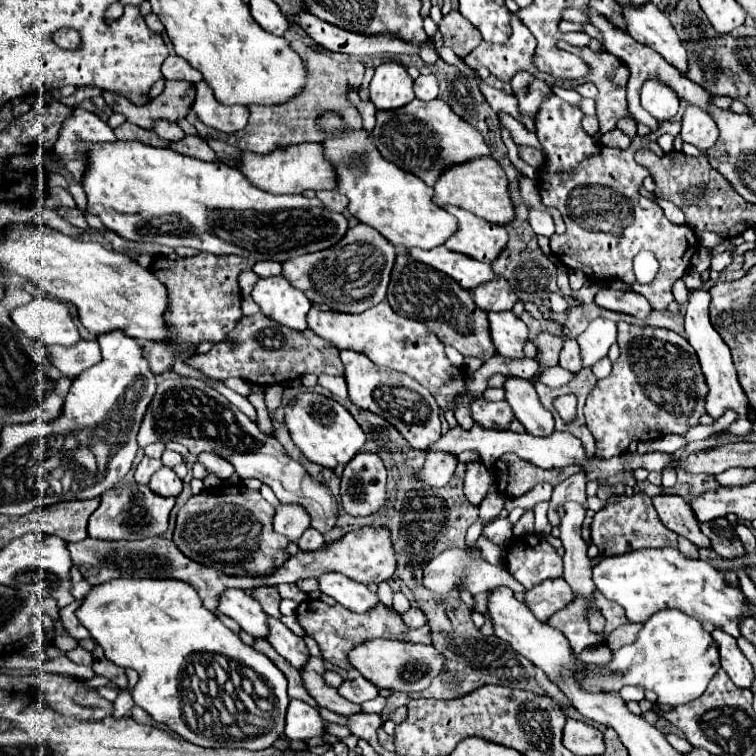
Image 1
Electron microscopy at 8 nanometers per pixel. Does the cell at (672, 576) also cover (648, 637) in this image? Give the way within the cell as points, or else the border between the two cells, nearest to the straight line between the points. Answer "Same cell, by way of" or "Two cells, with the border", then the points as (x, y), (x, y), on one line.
Two cells, with the border (642, 625), (655, 612), (675, 609), (687, 616), (696, 618), (707, 632), (712, 633)

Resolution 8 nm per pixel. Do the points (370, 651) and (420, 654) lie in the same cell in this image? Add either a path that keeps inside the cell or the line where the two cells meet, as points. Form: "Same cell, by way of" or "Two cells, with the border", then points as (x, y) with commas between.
Same cell, by way of (395, 652)

